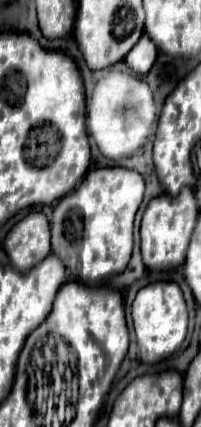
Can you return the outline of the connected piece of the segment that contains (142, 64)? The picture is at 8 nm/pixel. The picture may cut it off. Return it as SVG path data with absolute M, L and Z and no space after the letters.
M143 34L143 38L141 38L141 40L131 48L131 52L127 54L125 64L127 64L133 72L145 76L145 74L151 70L155 58L157 58L157 46L151 42L151 38L147 38L147 34Z

